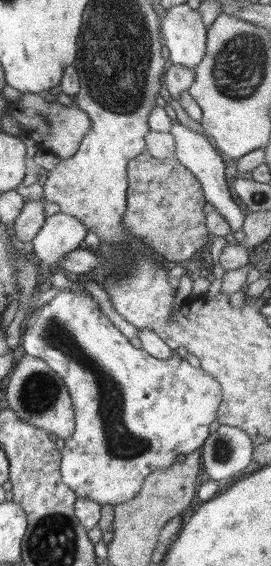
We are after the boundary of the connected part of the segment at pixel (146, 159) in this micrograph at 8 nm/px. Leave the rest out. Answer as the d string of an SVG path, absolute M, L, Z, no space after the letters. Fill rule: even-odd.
M147 152L140 153L127 164L127 181L127 211L123 225L163 261L190 260L208 243L209 229L204 213L207 201L201 184L175 157L160 160Z

